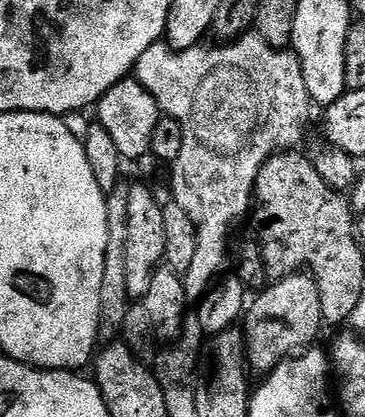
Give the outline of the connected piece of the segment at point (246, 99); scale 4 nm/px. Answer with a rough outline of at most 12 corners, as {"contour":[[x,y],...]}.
{"contour":[[255,33],[138,57],[182,129],[171,198],[190,301],[225,270],[258,173],[299,148],[300,59]]}

